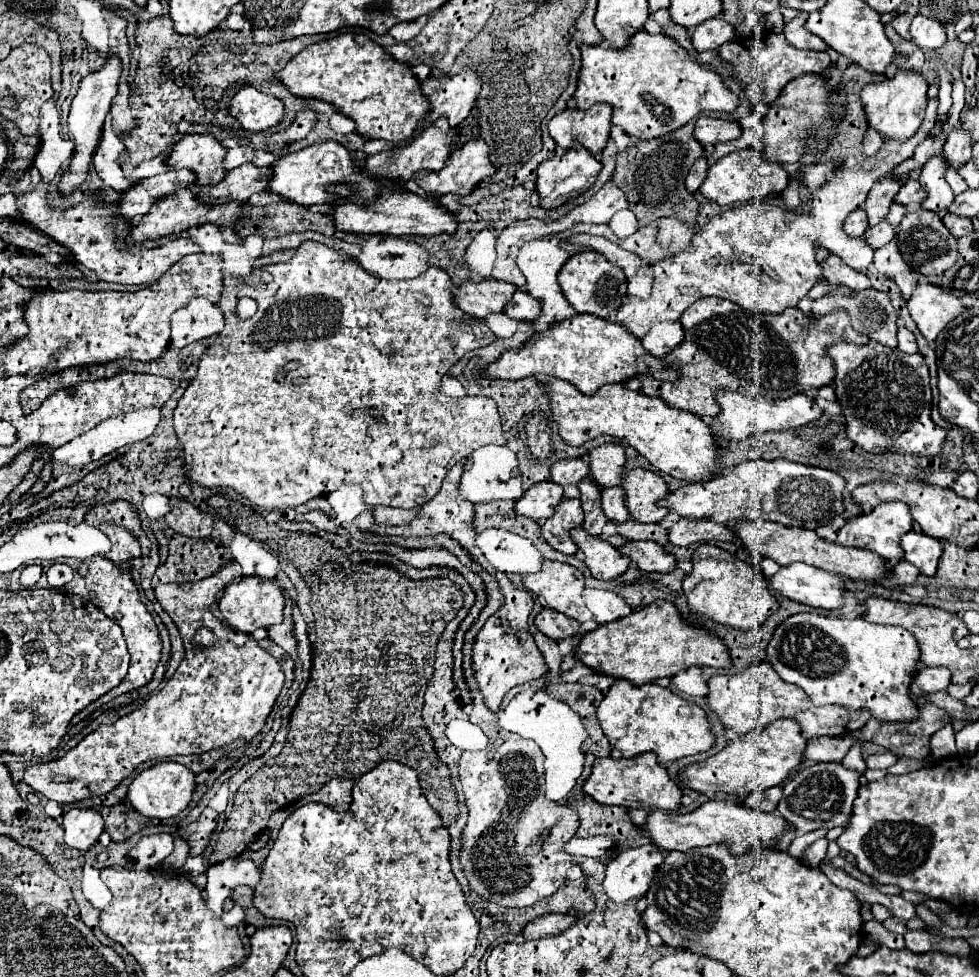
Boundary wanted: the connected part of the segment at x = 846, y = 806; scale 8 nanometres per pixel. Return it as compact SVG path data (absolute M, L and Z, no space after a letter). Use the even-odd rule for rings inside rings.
M816 763L812 767L806 767L782 787L778 811L798 833L844 825L848 815L852 813L852 803L860 787L858 777L858 773L844 769L842 763ZM800 817L806 821L800 821Z

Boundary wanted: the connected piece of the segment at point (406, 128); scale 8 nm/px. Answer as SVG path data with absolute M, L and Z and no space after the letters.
M340 33L308 45L276 77L298 97L316 97L334 103L356 121L356 131L370 139L402 143L418 131L420 123L432 111L410 65L392 59L384 47L362 33Z

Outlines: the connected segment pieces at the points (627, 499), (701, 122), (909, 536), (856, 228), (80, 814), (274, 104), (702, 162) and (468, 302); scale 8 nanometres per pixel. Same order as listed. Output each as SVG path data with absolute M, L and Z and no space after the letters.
M640 467L624 471L620 487L624 489L624 505L636 521L656 523L668 515L664 507L656 507L656 503L666 497L668 485L654 471Z
M698 117L696 127L694 127L694 137L700 143L722 143L722 141L732 141L738 139L742 135L742 127L734 121L726 121L726 119L716 119L716 117Z
M908 531L902 535L900 545L904 549L904 559L916 565L920 573L932 577L938 571L938 563L942 557L942 545L938 539L922 531Z
M862 207L854 209L854 211L846 217L846 221L844 221L844 229L846 229L846 233L850 233L852 237L862 235L862 233L868 229L868 215L866 215L866 211L864 211Z
M70 809L62 815L62 827L66 831L66 845L86 851L104 831L104 819L96 809Z
M244 85L230 99L230 115L244 131L264 131L280 123L284 103L252 85Z
M698 157L686 177L686 189L690 189L690 193L696 193L698 187L704 183L704 177L706 177L706 171L708 171L708 161L706 157Z
M486 279L480 283L462 283L454 293L454 303L468 315L484 319L490 313L504 313L516 287L504 281Z

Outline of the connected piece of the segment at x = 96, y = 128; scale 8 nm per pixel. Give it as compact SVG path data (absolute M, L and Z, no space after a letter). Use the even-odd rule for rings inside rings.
M108 55L104 65L94 71L94 73L88 73L82 81L80 81L80 89L76 93L76 97L72 99L72 107L70 107L70 117L68 117L68 133L70 133L70 139L74 141L76 145L76 153L72 157L72 163L68 167L68 171L64 173L62 181L60 181L60 191L62 193L72 193L74 189L78 189L86 177L86 171L88 171L88 165L92 161L92 153L98 145L98 137L100 137L100 131L102 131L102 125L104 125L104 119L110 111L110 103L118 91L118 79L120 79L120 73L122 73L122 61L120 57L116 55Z

